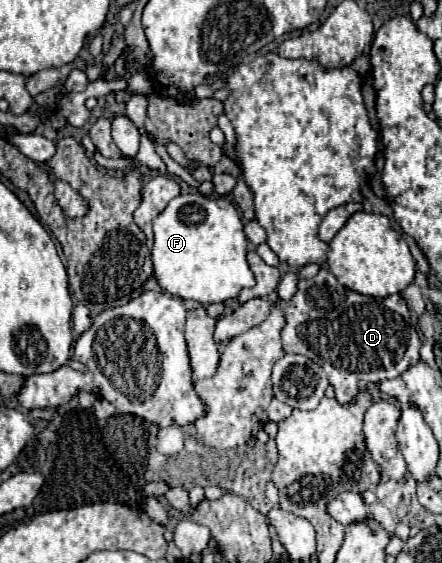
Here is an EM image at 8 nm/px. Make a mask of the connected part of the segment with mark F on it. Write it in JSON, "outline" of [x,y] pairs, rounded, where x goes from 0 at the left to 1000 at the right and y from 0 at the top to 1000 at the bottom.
{"outline":[[[416,343],[389,353],[376,371],[344,393],[348,407],[348,439],[344,439],[344,471],[357,506],[407,531],[434,531],[457,542],[507,538],[529,531],[552,510],[575,510],[575,485],[557,467],[557,435],[552,396],[534,368],[507,350],[462,350],[452,343]]]}

